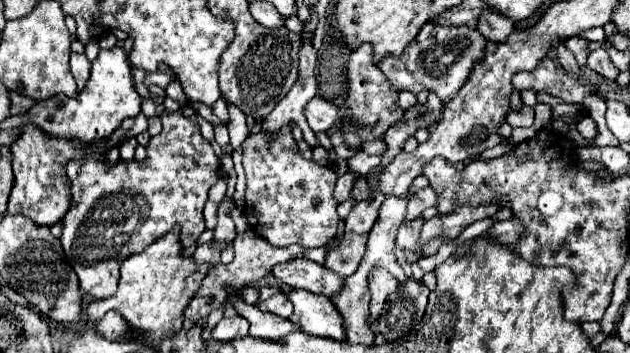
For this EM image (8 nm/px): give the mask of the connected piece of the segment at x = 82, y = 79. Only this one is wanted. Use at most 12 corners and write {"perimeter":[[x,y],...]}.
{"perimeter":[[71,53],[71,73],[77,81],[77,91],[89,79],[85,53]]}

